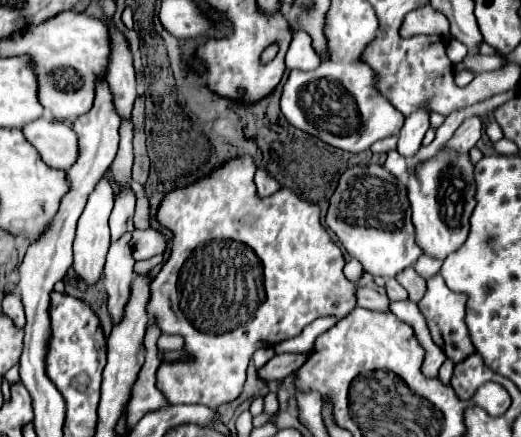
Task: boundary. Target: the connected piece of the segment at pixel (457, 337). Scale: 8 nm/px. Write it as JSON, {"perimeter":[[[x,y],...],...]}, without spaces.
{"perimeter":[[[435,275],[431,279],[427,279],[427,293],[425,297],[417,303],[421,313],[425,315],[427,319],[427,325],[429,325],[429,331],[433,335],[433,341],[445,351],[445,355],[449,359],[453,359],[455,363],[463,361],[467,355],[471,355],[475,349],[473,349],[473,343],[471,343],[471,337],[469,337],[469,329],[465,325],[465,303],[467,303],[467,297],[465,295],[459,295],[455,291],[451,291],[443,277],[441,275]]]}

